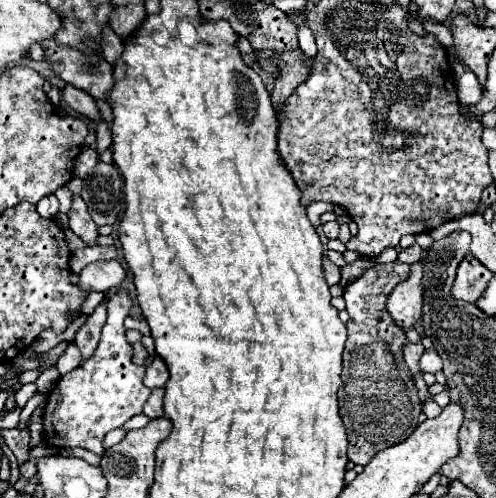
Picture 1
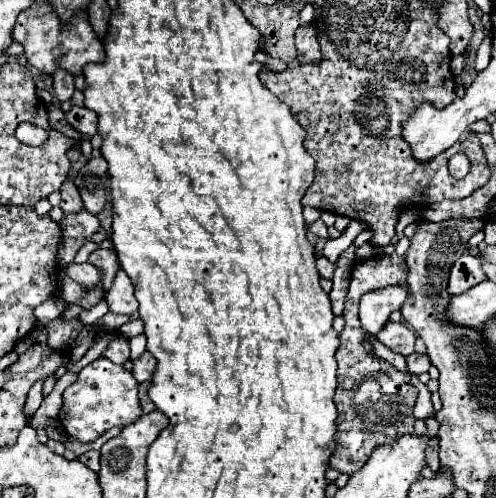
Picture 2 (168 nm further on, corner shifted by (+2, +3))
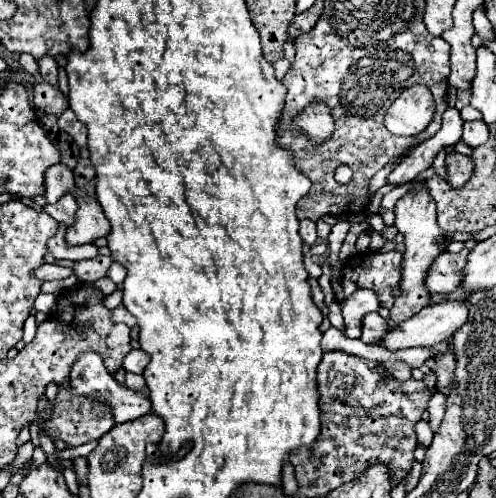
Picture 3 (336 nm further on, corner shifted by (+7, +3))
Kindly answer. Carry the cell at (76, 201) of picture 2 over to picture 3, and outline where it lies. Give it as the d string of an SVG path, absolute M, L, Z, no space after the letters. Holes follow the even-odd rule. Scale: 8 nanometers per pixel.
M56 163L44 175L44 187L46 187L44 199L48 203L56 203L62 195L66 195L74 189L74 175L64 163Z

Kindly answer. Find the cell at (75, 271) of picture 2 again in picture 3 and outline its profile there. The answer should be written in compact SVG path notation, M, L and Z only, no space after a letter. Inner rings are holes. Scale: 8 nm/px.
M40 265L32 273L34 273L34 277L40 277L40 279L64 279L64 277L72 275L72 269L58 267L58 265Z

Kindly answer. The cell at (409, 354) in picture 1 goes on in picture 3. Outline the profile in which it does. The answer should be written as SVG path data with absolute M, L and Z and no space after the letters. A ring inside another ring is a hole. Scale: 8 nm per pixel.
M366 313L364 321L362 321L360 339L364 343L374 343L374 341L380 341L384 337L384 333L388 333L386 319L382 319L378 313Z

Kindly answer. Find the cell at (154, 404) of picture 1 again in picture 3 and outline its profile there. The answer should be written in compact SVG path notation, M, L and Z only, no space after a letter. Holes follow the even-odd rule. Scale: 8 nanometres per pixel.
M126 373L126 387L134 389L134 391L142 391L148 395L148 387L142 375L134 375L134 373Z

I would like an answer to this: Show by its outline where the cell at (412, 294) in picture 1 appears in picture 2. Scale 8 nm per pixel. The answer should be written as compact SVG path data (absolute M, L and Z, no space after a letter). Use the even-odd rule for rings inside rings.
M391 285L385 289L377 289L373 293L365 293L361 297L361 305L359 305L361 327L367 333L377 335L381 331L381 327L385 327L389 323L391 313L401 309L403 301L407 301L405 285Z

